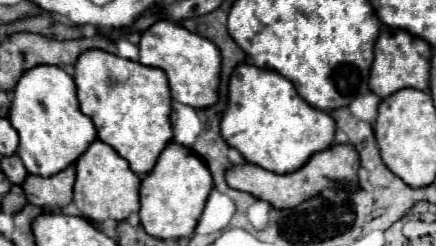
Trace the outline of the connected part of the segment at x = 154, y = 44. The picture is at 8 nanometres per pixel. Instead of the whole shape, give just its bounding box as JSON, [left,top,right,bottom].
[139,19,221,109]

